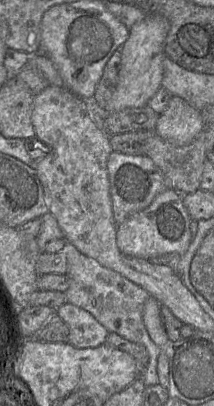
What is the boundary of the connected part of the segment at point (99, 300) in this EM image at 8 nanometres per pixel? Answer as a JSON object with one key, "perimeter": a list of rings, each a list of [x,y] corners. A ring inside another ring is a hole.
{"perimeter":[[[67,240],[62,252],[67,259],[65,275],[69,286],[64,292],[67,303],[88,311],[108,332],[116,333],[130,342],[144,346],[148,353],[148,363],[144,374],[138,378],[141,378],[145,387],[158,384],[157,361],[161,348],[152,341],[142,320],[144,302],[151,295],[126,277],[82,254]]]}

